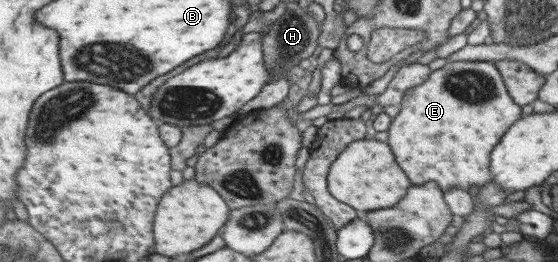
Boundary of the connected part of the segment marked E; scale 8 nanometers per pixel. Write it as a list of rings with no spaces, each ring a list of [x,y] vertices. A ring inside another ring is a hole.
[[[451,61],[430,71],[423,83],[405,90],[400,110],[390,121],[386,144],[393,145],[393,153],[397,153],[397,165],[409,173],[409,181],[415,185],[435,181],[444,194],[455,187],[467,191],[471,186],[481,187],[491,182],[489,153],[519,117],[519,105],[507,95],[500,72],[492,62]]]

